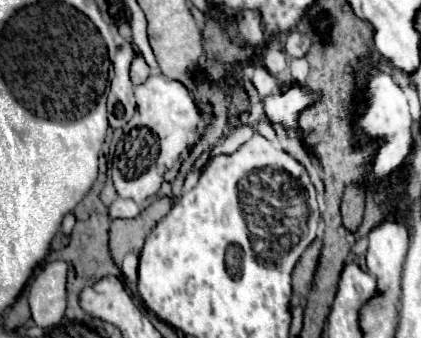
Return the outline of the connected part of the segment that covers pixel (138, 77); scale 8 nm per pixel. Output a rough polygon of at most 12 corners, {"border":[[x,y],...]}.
{"border":[[136,57],[130,67],[132,83],[148,79],[150,67],[144,57]]}

